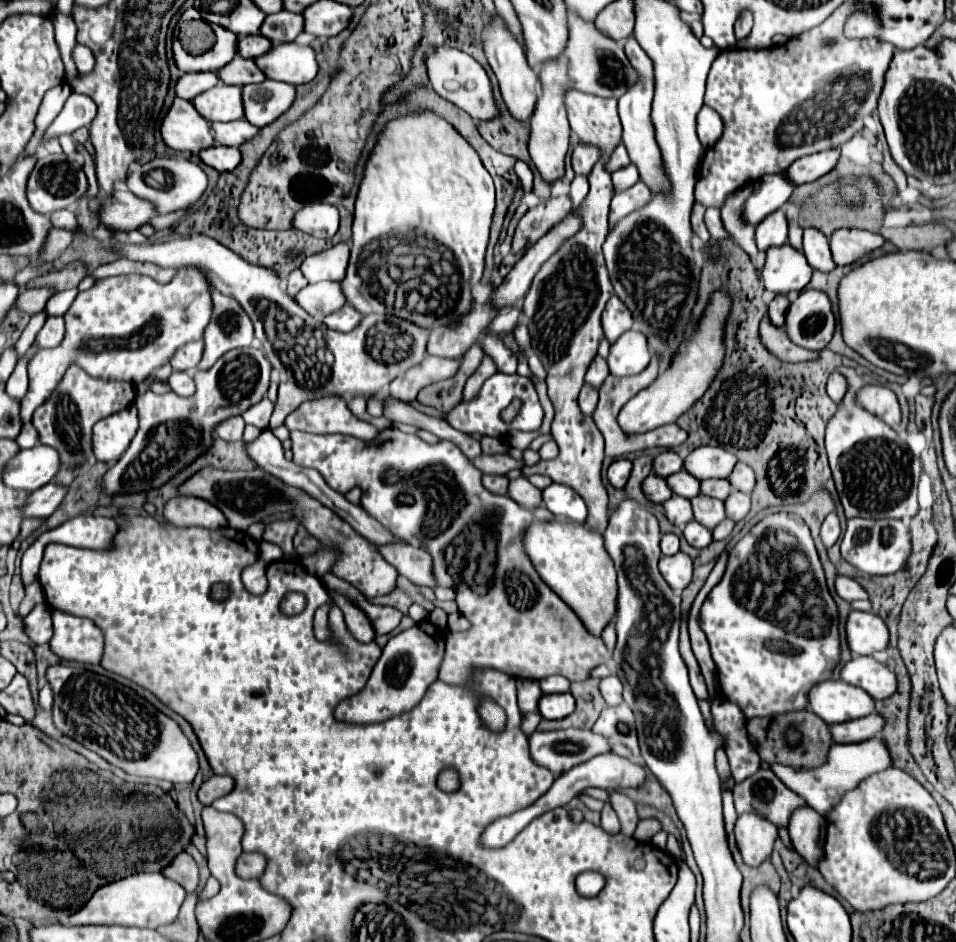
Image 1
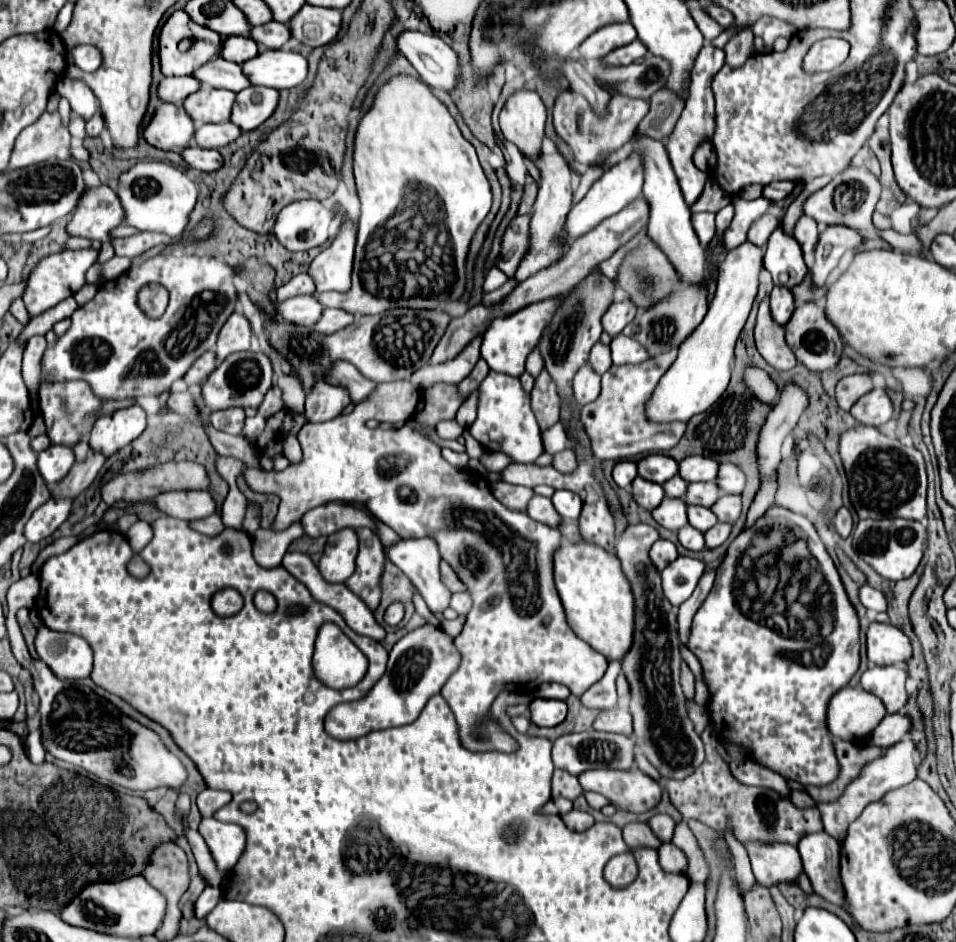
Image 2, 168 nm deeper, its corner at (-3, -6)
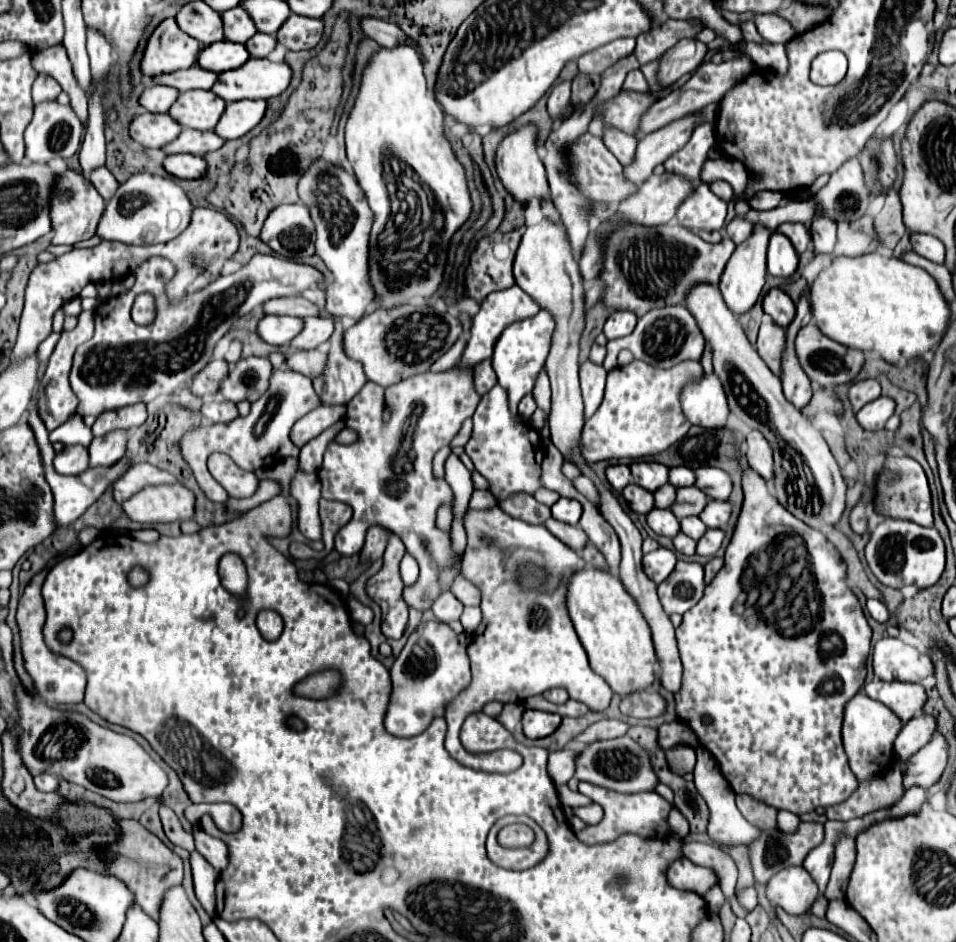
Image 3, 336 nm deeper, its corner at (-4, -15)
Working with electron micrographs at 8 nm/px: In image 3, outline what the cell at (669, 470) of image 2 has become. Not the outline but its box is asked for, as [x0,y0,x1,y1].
[629,461,669,493]

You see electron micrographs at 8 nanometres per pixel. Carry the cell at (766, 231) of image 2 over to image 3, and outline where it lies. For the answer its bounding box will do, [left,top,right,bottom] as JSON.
[725,215,753,243]

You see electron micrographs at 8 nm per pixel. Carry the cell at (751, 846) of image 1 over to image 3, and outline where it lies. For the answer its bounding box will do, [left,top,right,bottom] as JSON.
[767,867,819,915]

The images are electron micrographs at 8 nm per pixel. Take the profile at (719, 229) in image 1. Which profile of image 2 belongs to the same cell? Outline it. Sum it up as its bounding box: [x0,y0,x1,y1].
[644,242,762,424]

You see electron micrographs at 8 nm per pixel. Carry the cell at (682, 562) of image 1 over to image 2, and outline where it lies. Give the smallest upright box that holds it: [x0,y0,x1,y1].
[662,556,704,606]

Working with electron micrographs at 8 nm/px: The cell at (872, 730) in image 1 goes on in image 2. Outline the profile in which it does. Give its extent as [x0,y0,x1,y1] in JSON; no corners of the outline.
[866,714,910,748]

